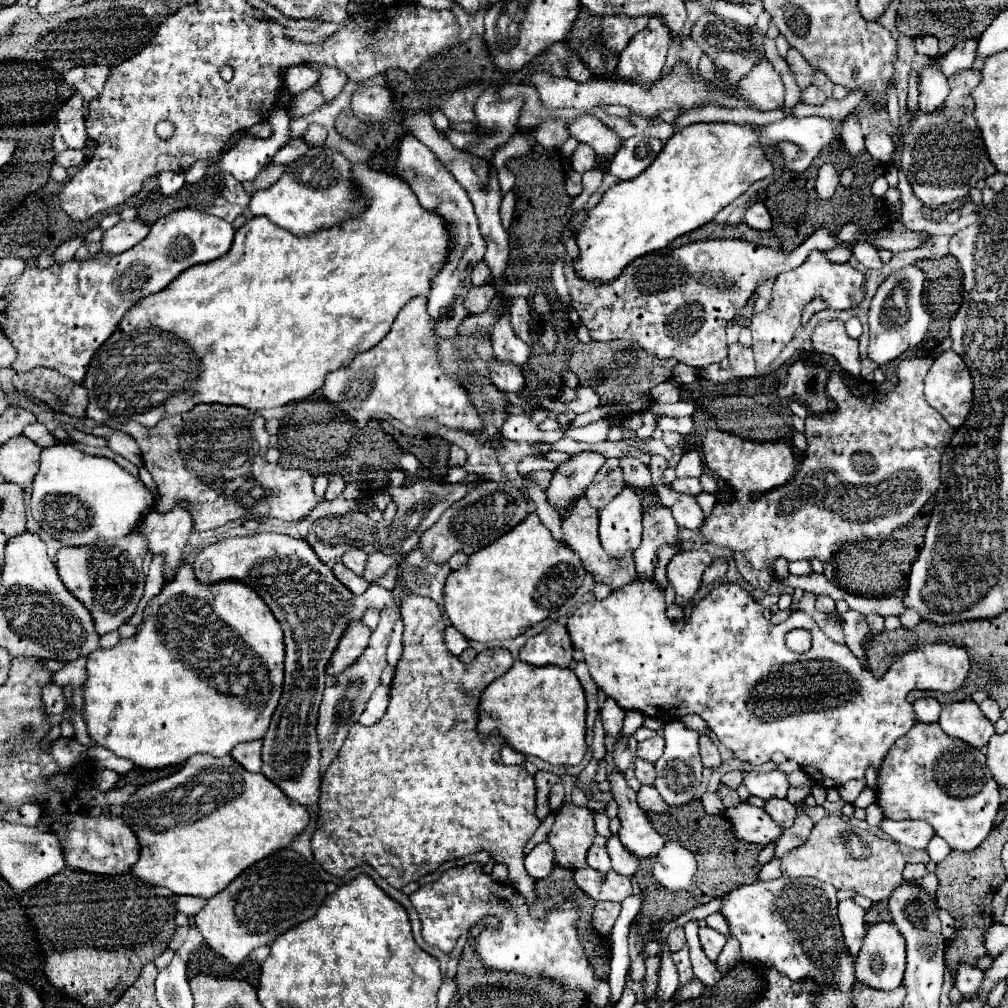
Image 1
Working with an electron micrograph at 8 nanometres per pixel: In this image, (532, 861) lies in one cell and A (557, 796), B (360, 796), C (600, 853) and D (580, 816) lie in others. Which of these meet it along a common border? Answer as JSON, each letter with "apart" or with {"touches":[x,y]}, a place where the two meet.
{"A":"apart","B":{"touches":[524,868]},"C":"apart","D":{"touches":[553,851]}}

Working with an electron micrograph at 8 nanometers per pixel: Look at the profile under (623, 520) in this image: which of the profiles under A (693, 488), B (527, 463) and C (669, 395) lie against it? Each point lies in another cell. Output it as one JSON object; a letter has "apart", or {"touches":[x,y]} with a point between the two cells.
{"A":"apart","B":"apart","C":"apart"}

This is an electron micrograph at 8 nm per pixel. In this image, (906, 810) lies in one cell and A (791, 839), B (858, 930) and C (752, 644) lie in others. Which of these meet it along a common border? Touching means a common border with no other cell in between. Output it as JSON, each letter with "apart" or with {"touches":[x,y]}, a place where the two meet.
{"A":"apart","B":"apart","C":{"touches":[893,744]}}

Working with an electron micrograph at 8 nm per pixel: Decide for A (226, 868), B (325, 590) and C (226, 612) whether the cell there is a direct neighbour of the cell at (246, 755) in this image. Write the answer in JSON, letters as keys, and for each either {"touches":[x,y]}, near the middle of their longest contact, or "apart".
{"A":{"touches":[242,765]},"B":{"touches":[261,756]},"C":{"touches":[244,742]}}

